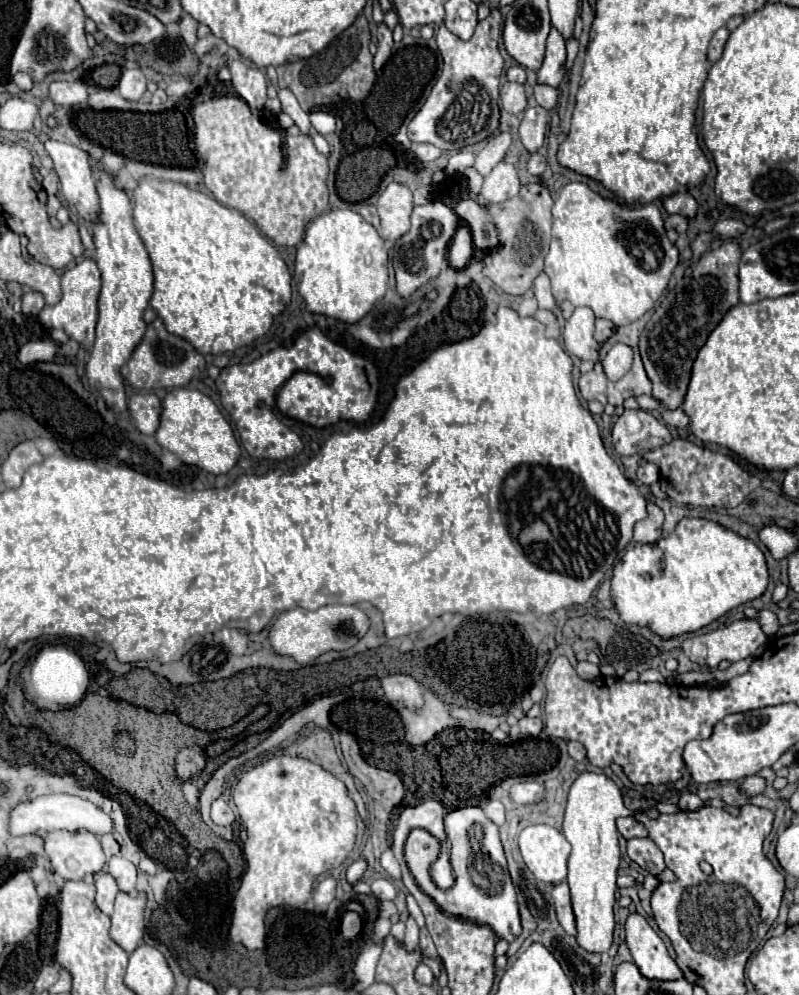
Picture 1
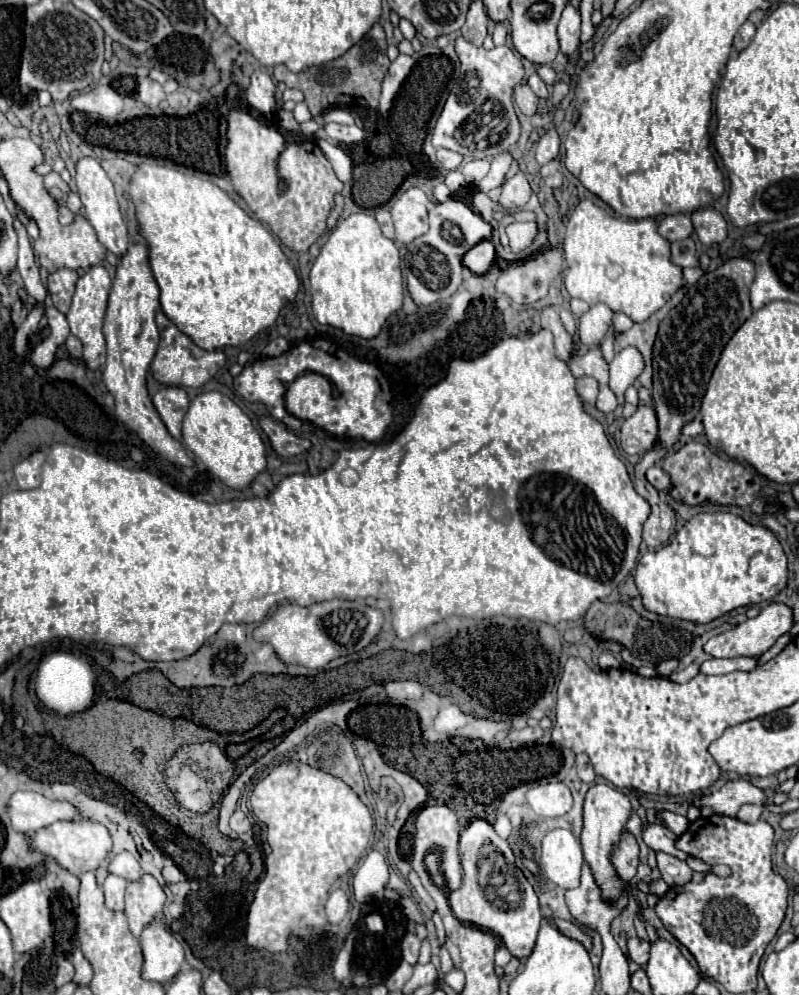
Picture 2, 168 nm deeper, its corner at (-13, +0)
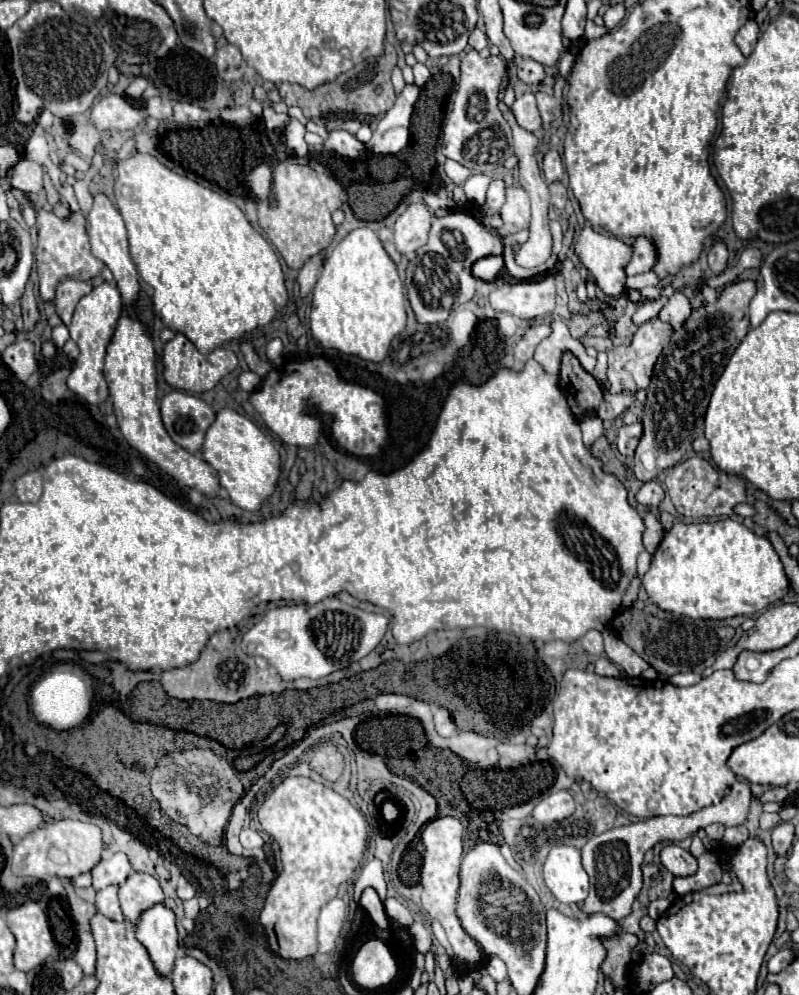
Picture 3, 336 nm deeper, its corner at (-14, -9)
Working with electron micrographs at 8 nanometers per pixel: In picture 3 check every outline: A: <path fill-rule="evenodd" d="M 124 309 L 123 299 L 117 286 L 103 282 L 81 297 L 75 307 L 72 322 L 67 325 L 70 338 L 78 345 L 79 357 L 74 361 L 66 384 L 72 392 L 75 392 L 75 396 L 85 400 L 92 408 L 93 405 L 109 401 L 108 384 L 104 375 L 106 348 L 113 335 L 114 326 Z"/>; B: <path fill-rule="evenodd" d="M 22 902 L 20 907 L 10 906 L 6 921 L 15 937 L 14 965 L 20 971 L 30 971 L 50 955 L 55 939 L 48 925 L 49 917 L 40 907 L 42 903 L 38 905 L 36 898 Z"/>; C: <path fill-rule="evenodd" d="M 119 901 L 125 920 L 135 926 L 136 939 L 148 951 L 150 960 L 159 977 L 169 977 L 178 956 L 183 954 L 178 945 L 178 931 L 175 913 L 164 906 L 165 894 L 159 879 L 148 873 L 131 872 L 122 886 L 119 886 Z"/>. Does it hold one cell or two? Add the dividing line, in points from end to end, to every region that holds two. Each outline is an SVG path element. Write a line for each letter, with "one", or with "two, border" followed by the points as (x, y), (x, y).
A: one
B: one
C: two, border (162, 904), (150, 906), (139, 917), (136, 926)

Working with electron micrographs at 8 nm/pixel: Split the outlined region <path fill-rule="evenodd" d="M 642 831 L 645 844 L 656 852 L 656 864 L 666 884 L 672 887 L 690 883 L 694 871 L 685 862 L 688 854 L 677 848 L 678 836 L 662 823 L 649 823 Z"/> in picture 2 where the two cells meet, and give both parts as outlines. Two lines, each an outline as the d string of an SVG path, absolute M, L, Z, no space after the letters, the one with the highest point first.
M649 823L642 831L645 844L654 852L665 852L679 860L687 860L688 854L677 848L678 836L662 823Z
M656 852L656 864L661 871L661 877L670 887L690 883L694 873L684 860L679 860L665 852Z

